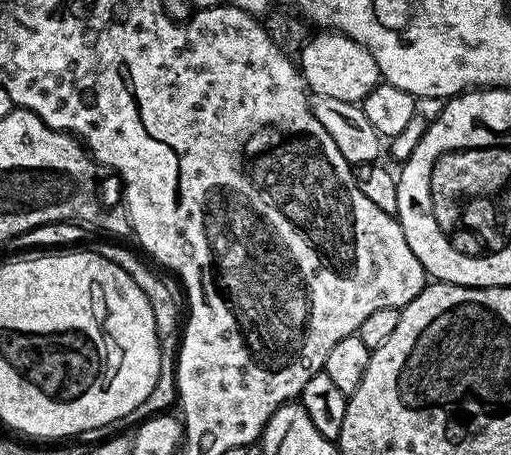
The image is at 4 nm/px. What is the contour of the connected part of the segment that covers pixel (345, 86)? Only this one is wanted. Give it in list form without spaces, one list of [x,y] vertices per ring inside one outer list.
[[[336,32],[314,33],[299,53],[299,69],[305,78],[306,87],[314,95],[331,96],[331,100],[344,102],[364,102],[383,81],[373,53],[348,35]]]

